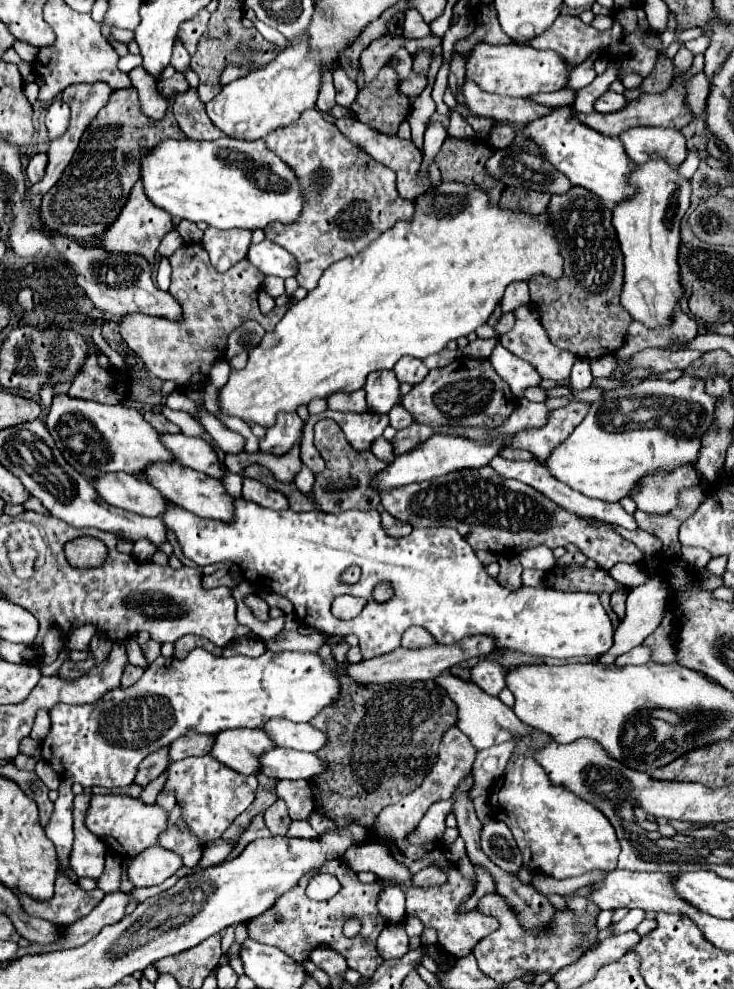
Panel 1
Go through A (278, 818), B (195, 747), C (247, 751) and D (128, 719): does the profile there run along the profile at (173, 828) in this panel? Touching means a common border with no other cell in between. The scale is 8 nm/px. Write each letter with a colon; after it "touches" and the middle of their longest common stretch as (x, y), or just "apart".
A: apart
B: apart
C: apart
D: apart

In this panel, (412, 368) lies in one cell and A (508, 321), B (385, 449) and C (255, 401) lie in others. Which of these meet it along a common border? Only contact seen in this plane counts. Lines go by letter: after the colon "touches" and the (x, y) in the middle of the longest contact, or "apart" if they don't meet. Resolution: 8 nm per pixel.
A: apart
B: apart
C: touches (406, 355)

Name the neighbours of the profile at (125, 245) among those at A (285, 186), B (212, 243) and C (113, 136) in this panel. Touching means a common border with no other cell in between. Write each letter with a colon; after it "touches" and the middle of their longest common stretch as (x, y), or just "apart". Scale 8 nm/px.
A: touches (151, 201)
B: apart
C: touches (114, 219)

